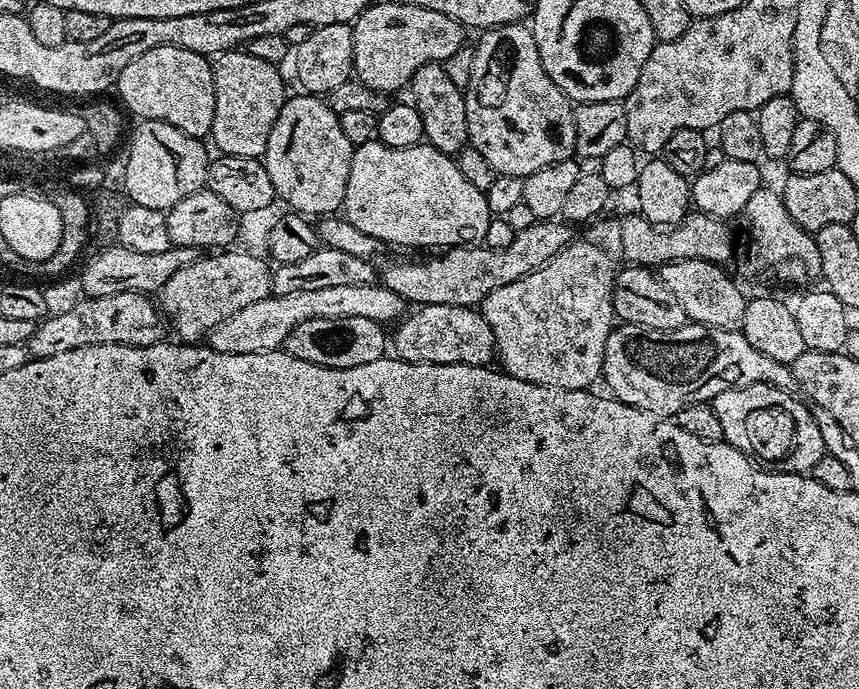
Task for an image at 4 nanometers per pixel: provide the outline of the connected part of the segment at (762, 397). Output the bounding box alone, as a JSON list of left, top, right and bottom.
[710,384,825,474]

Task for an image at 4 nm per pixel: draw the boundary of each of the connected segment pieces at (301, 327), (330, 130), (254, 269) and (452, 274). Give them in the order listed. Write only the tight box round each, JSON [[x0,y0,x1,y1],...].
[[282,318,386,368],[262,94,354,218],[158,250,272,342],[382,218,574,306]]

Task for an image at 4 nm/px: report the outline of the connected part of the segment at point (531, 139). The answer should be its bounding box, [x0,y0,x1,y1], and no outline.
[464,22,576,176]

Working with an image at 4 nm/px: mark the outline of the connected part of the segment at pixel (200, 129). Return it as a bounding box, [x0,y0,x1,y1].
[115,46,214,138]

